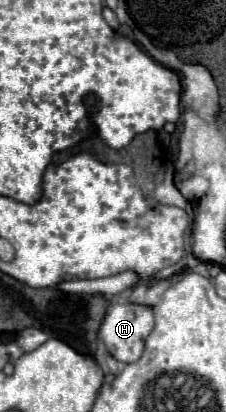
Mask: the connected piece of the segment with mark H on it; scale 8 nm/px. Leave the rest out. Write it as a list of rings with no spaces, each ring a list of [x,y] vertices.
[[[114,304],[100,326],[100,340],[120,362],[134,362],[142,356],[144,340],[154,326],[154,314],[140,304]]]

